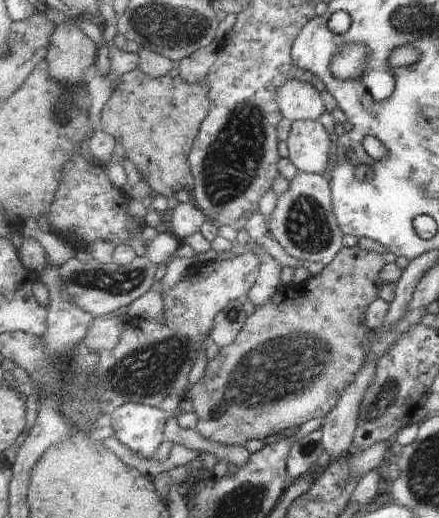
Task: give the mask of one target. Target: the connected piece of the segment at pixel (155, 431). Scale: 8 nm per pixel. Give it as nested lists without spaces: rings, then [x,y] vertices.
[[[136,403],[124,404],[109,414],[109,425],[113,427],[120,442],[142,459],[156,458],[156,452],[165,441],[168,415],[162,409]]]

